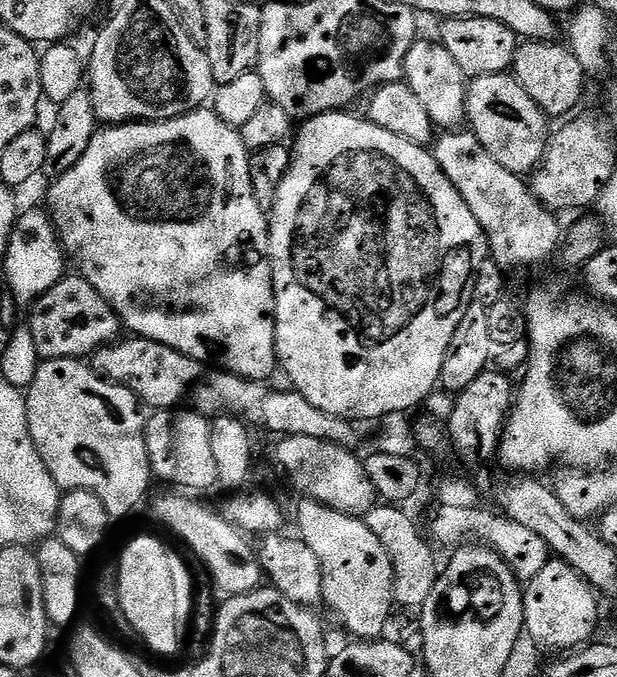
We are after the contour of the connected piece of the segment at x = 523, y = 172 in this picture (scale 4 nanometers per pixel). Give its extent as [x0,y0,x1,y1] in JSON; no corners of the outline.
[466,74,550,178]

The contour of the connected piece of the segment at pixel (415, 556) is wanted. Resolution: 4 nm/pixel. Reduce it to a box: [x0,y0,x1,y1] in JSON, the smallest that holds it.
[364,504,440,607]

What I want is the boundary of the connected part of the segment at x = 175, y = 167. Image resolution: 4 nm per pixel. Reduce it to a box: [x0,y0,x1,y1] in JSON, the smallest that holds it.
[46,107,278,381]

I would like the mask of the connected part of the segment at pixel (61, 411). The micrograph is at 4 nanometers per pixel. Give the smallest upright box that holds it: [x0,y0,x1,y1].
[26,359,154,517]

